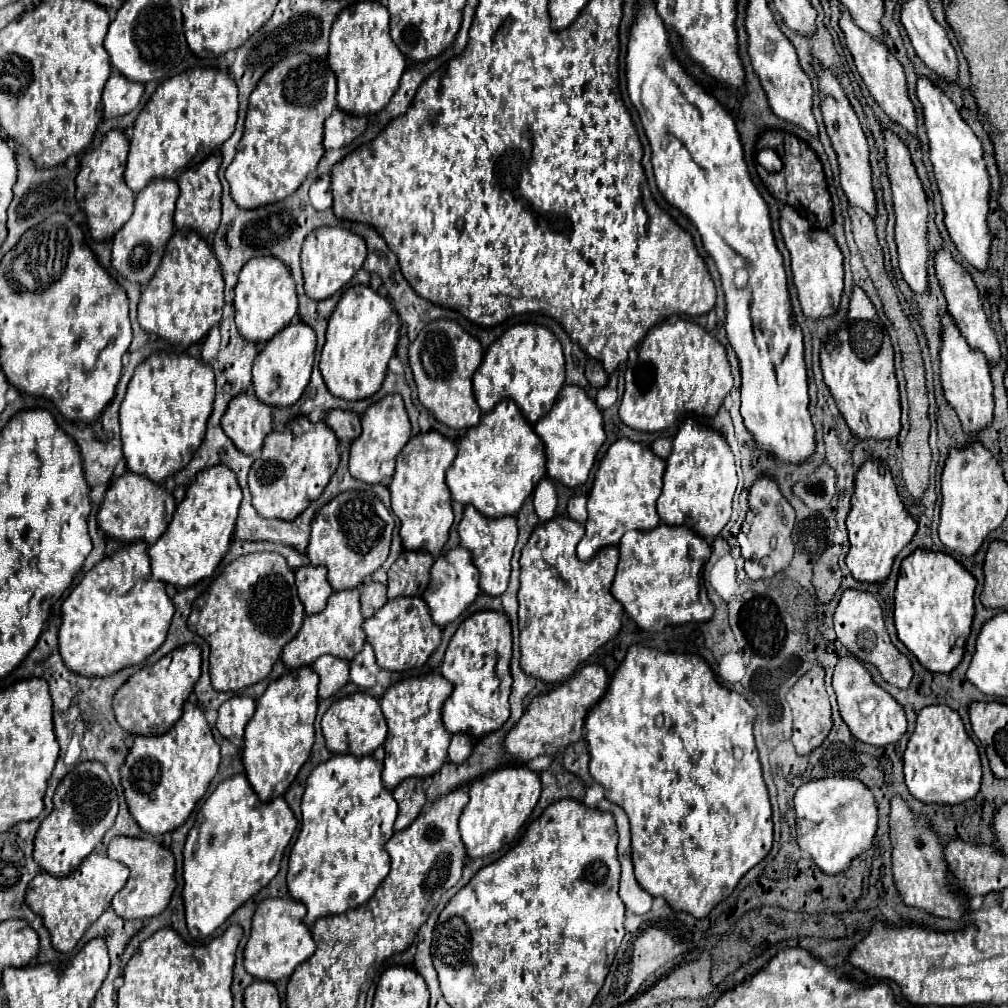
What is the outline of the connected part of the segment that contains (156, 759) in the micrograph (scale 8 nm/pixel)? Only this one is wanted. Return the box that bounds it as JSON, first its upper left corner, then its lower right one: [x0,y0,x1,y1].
[122,702,220,834]

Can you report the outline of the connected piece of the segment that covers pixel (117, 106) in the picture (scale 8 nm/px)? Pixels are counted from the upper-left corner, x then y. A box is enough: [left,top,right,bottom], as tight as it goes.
[102,70,144,118]

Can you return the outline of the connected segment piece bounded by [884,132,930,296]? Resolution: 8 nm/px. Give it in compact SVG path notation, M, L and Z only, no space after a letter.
M884 132L886 140L886 164L888 164L888 176L892 184L892 198L894 198L894 210L896 210L896 244L898 244L898 260L900 260L900 272L912 292L916 296L930 292L928 282L928 258L930 258L930 246L928 246L928 198L922 188L922 182L914 170L914 164L910 160L910 152L904 146L904 142L892 134Z

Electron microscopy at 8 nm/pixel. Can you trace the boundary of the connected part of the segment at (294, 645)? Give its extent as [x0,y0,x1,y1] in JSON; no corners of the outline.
[282,590,364,668]

